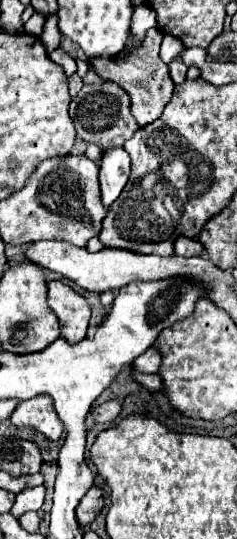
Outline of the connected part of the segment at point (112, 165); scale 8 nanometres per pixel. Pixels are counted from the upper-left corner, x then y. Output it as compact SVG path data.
M111 148L103 152L99 164L99 182L101 182L101 202L109 210L111 204L119 198L123 186L129 178L129 154L123 148Z

